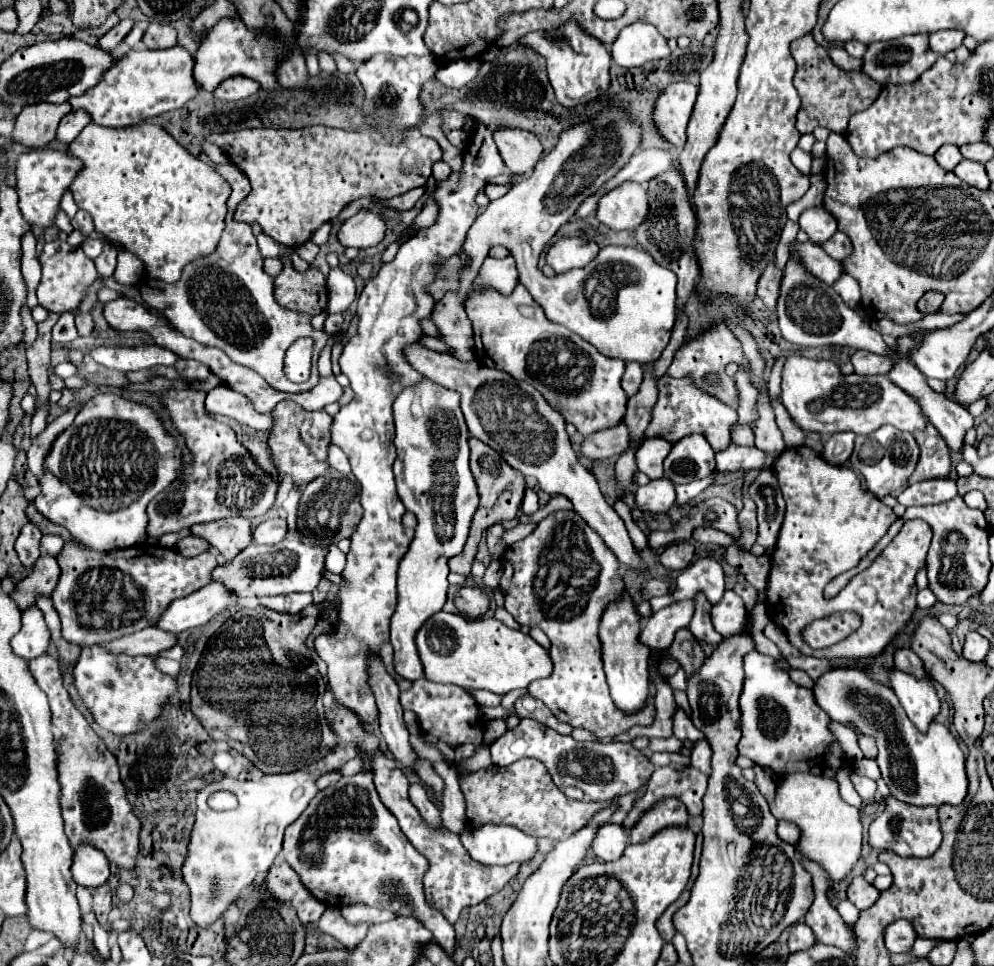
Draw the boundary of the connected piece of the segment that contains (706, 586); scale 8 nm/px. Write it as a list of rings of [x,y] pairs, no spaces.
[[[700,557],[694,563],[690,563],[678,577],[676,581],[680,583],[676,597],[654,597],[650,601],[650,607],[653,613],[656,613],[660,608],[664,608],[672,601],[684,601],[684,599],[692,599],[696,595],[698,589],[704,589],[708,601],[712,605],[716,605],[722,595],[724,595],[724,571],[722,565],[712,559],[712,557]]]

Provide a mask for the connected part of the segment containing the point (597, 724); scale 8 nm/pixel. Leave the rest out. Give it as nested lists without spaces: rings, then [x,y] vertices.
[[[562,509],[542,519],[526,539],[510,545],[504,551],[500,563],[502,563],[500,591],[504,595],[504,609],[520,625],[540,627],[552,641],[552,649],[550,649],[550,657],[554,663],[552,675],[546,679],[532,681],[528,693],[532,693],[532,697],[538,697],[560,721],[566,721],[572,727],[588,729],[600,739],[624,733],[634,725],[650,725],[654,721],[654,695],[656,695],[654,685],[650,685],[650,697],[644,709],[636,713],[636,717],[624,717],[624,713],[620,713],[620,709],[616,709],[614,701],[610,699],[608,683],[604,677],[598,625],[608,603],[614,603],[622,597],[624,581],[620,575],[620,561],[604,545],[602,537],[576,511]]]

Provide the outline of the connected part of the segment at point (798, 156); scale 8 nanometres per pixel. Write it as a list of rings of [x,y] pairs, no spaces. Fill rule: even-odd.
[[[796,147],[796,149],[792,151],[792,163],[798,167],[798,171],[802,171],[804,175],[810,175],[810,163],[812,163],[810,153],[806,153],[806,151],[802,151],[800,147]]]

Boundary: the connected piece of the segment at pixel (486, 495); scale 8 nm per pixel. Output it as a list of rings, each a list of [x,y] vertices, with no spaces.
[[[470,437],[468,445],[470,445],[470,469],[474,473],[474,479],[476,479],[476,485],[478,485],[478,493],[480,493],[480,507],[474,513],[472,529],[470,529],[470,535],[468,535],[466,545],[464,545],[464,551],[448,559],[450,571],[460,573],[464,577],[470,575],[472,561],[474,561],[476,547],[480,543],[482,533],[490,525],[494,525],[498,521],[512,521],[516,517],[520,505],[522,505],[522,497],[524,497],[524,489],[526,489],[524,475],[520,471],[512,469],[510,465],[506,465],[506,461],[494,449],[490,449],[486,443],[482,443],[476,437]]]

